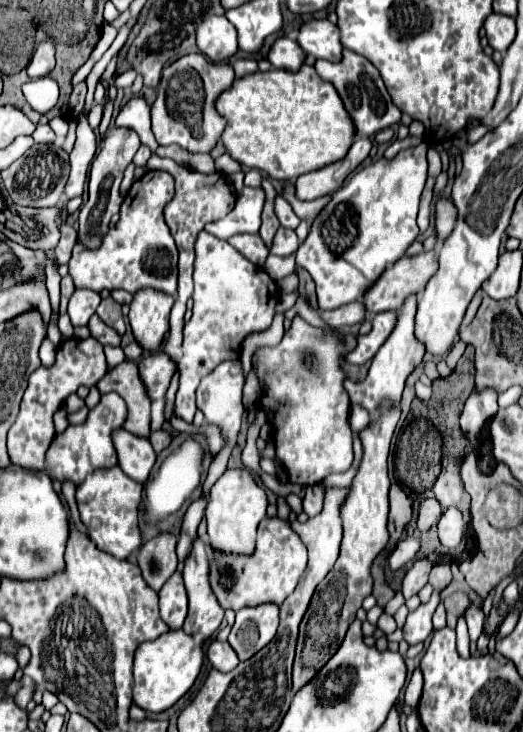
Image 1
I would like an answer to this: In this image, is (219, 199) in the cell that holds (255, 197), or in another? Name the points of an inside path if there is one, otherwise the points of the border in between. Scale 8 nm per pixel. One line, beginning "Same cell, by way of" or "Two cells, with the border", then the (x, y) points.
Two cells, with the border (205, 230), (205, 226), (208, 223), (223, 219), (232, 211), (237, 201), (237, 195)

